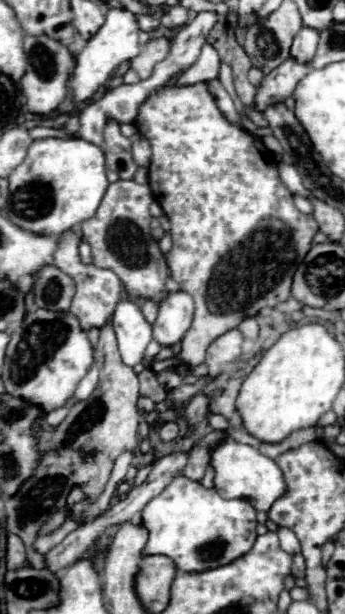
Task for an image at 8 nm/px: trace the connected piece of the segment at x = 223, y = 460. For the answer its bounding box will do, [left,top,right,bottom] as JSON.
[210,438,286,512]

